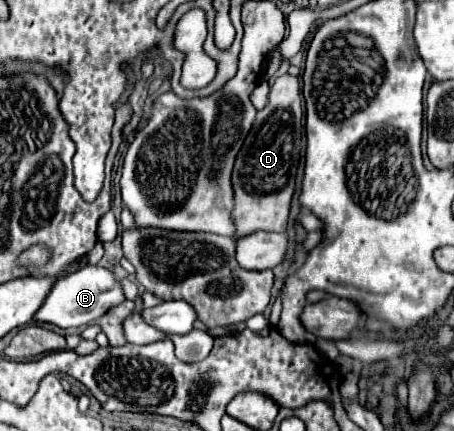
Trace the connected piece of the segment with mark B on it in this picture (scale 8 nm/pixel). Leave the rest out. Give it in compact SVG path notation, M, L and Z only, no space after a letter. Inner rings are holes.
M87 265L81 271L75 271L51 289L51 295L47 295L43 307L37 311L35 319L39 323L53 323L57 327L69 329L69 327L79 327L79 325L89 325L103 317L111 307L117 307L119 303L125 301L125 293L121 287L121 281L115 279L115 273L105 267L97 265Z

